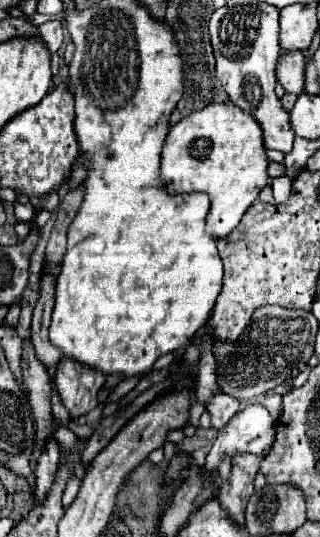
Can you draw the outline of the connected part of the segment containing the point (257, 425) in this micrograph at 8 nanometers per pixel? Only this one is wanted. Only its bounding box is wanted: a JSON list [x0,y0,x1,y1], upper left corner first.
[203,405,275,471]

